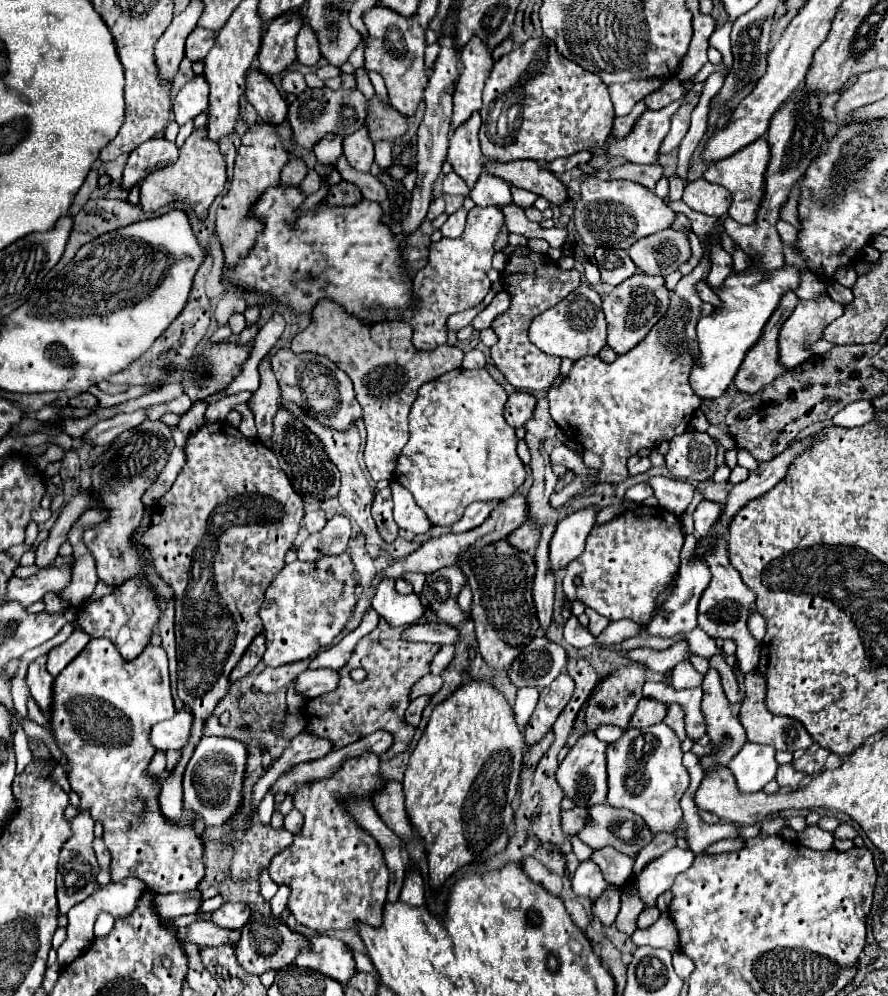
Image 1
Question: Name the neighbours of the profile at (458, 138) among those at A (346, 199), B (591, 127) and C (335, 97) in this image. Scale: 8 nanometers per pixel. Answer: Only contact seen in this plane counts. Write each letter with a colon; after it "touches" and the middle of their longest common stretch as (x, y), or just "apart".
A: apart
B: touches (478, 138)
C: apart

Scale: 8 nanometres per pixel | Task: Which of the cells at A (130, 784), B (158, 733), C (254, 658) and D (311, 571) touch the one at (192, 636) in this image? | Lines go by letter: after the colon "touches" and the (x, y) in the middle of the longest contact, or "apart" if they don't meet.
A: touches (161, 811)
B: touches (190, 729)
C: touches (240, 658)
D: touches (263, 599)

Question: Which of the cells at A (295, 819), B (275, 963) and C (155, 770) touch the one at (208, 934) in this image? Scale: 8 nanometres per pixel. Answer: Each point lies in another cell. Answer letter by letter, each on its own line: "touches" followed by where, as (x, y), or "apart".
A: apart
B: touches (239, 938)
C: apart

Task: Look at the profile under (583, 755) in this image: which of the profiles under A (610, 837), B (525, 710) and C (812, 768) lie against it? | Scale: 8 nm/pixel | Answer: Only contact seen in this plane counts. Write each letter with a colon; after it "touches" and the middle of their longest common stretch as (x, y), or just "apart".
A: touches (596, 804)
B: apart
C: apart

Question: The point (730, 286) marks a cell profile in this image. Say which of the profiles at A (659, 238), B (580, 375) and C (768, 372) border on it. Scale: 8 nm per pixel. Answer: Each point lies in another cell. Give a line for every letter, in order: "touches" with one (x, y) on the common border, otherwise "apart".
A: apart
B: touches (695, 361)
C: touches (761, 332)

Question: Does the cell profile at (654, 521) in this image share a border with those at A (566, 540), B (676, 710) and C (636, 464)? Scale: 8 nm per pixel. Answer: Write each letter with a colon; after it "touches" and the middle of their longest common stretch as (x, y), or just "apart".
A: touches (583, 549)
B: apart
C: apart

